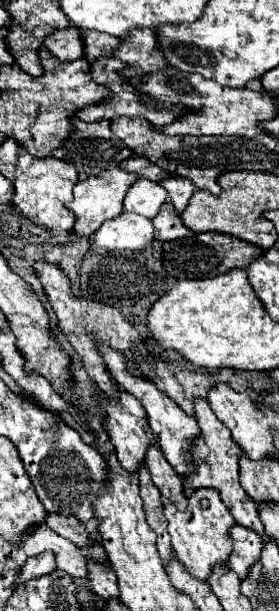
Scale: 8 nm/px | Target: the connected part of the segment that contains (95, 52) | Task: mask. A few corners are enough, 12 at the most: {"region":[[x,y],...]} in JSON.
{"region":[[82,30],[86,58],[108,58],[118,50],[120,38]]}

